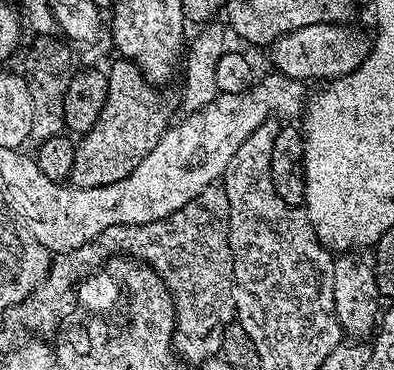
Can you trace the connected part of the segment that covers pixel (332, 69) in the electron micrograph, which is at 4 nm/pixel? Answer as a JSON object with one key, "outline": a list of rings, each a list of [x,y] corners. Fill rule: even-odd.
{"outline":[[[316,23],[306,27],[295,27],[280,35],[271,45],[273,63],[278,72],[288,79],[328,81],[339,75],[349,75],[369,56],[370,32],[360,31],[354,25],[340,23]]]}

